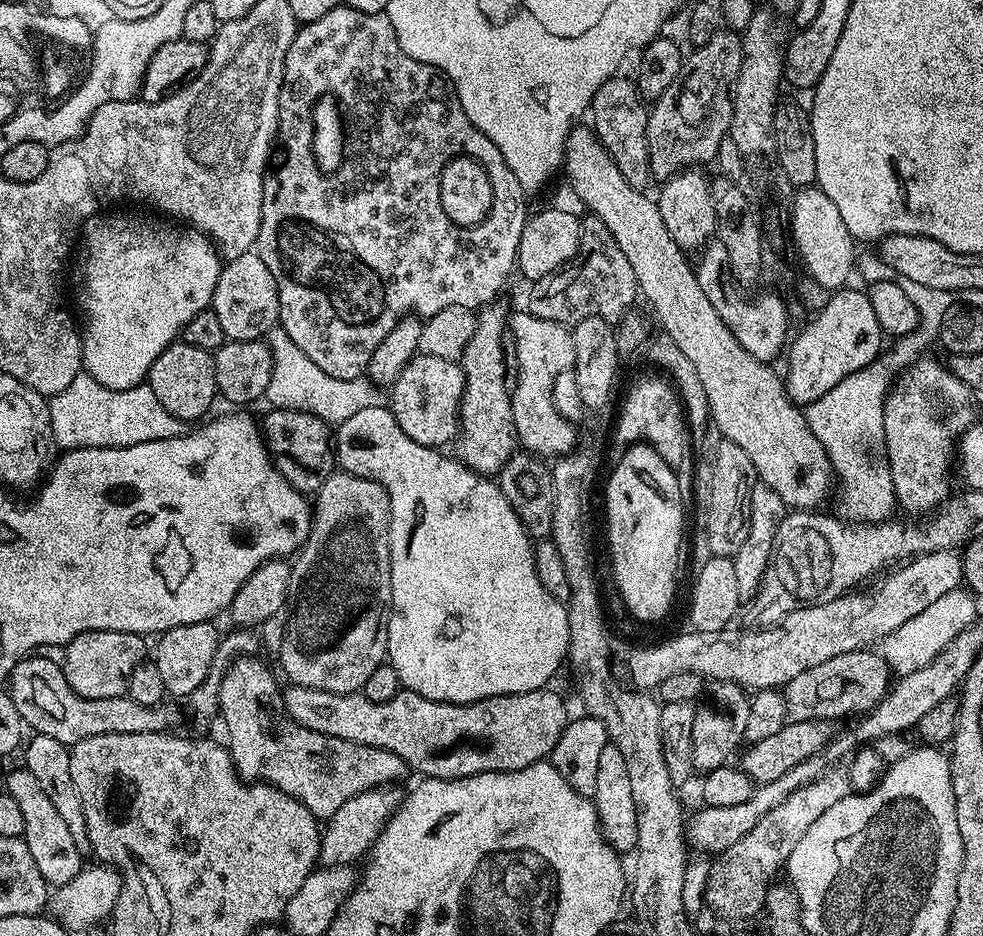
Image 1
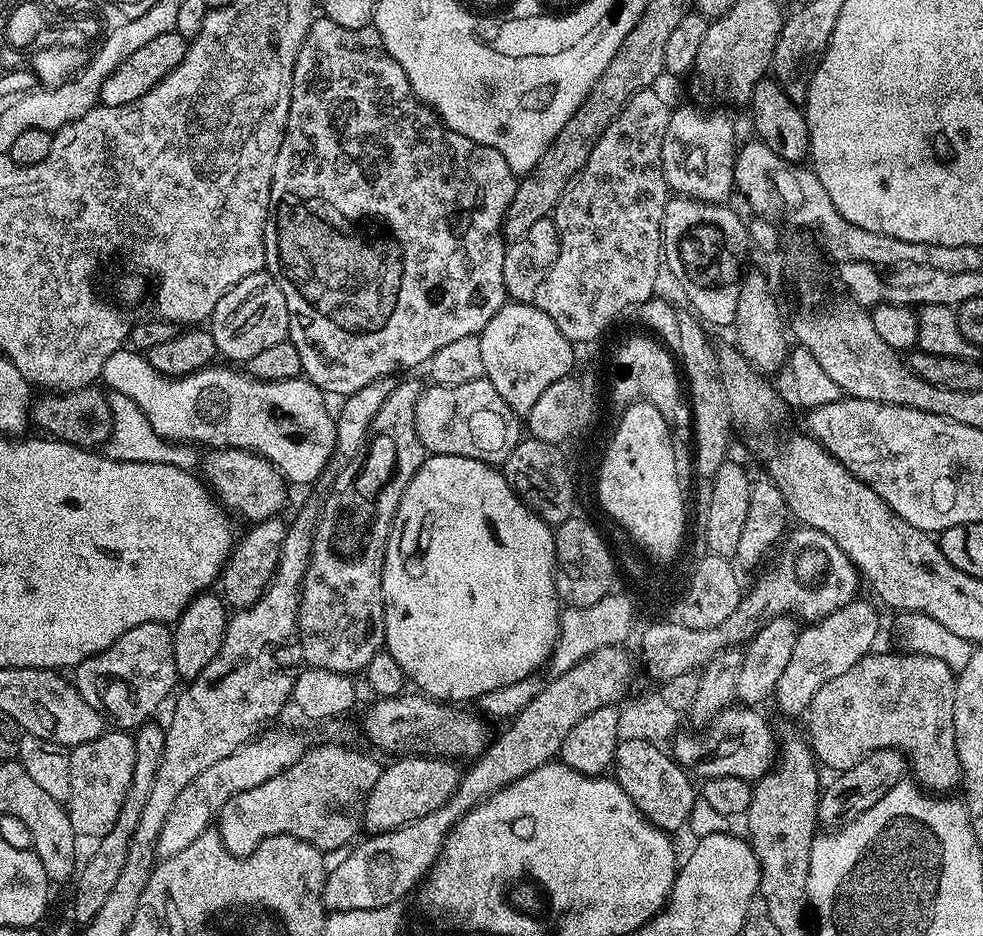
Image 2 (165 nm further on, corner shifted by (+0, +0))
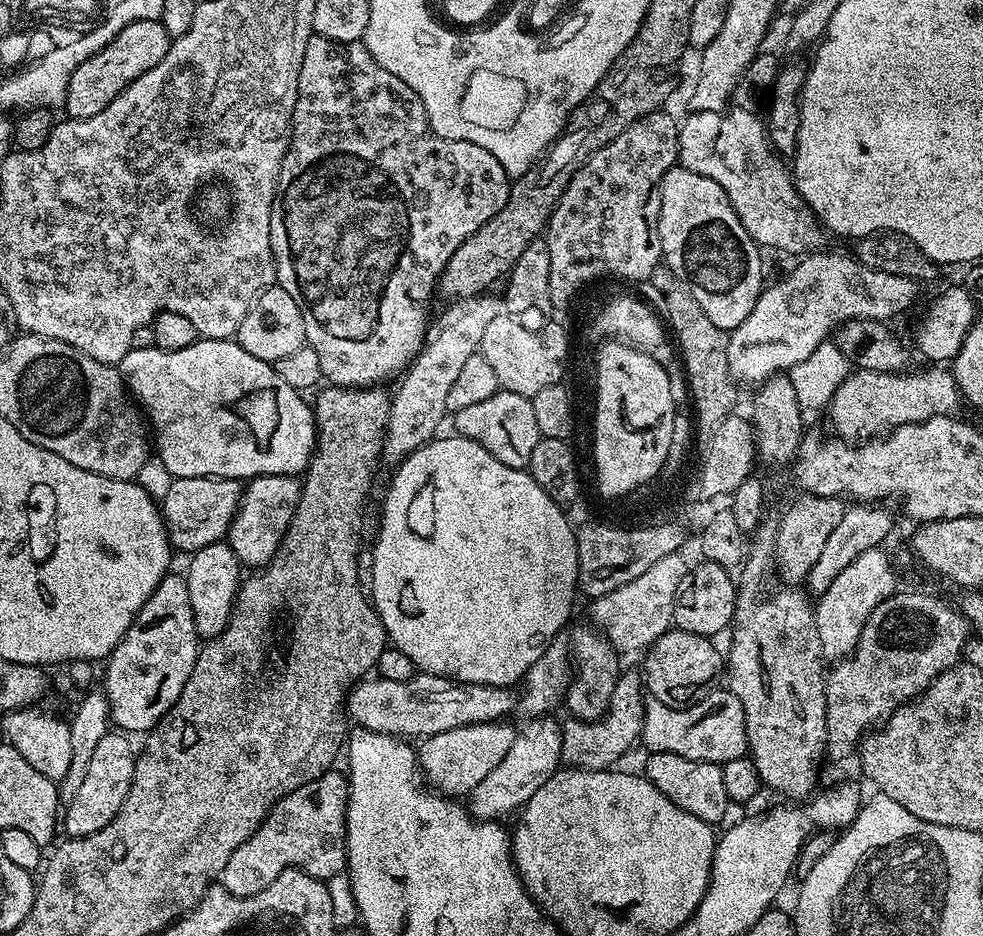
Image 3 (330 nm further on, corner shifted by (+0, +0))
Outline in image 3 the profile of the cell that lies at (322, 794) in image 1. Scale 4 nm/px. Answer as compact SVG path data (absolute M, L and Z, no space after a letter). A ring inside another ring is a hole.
M336 771L322 773L319 780L306 782L274 805L260 829L230 854L230 862L226 862L222 873L222 886L227 892L235 896L258 894L266 890L284 868L301 868L314 879L325 882L345 871L348 862L348 777L343 771Z

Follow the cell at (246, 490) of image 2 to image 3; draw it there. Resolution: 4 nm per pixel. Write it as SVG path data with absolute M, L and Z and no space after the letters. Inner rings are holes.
M217 476L206 478L175 478L162 501L164 526L168 529L168 541L177 553L191 554L202 546L219 544L228 535L228 527L240 508L242 484Z

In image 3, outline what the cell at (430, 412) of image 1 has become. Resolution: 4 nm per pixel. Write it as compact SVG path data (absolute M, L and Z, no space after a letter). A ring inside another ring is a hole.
M495 392L490 398L485 398L474 406L466 406L466 410L458 410L454 414L454 420L455 431L459 435L476 442L478 448L484 449L487 455L498 458L498 462L509 470L527 469L530 454L534 454L534 446L542 438L538 422L534 419L531 399L513 392Z

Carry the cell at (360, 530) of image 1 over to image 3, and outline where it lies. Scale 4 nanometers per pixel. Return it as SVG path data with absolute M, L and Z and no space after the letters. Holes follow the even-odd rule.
M481 294L463 301L460 313L445 328L431 333L430 339L416 354L415 360L408 365L403 373L396 393L391 393L390 414L388 425L384 431L383 459L399 462L412 452L417 452L423 444L427 444L441 431L440 423L448 412L446 394L450 386L454 386L459 371L462 370L466 358L477 355L480 351L482 333L496 316L501 315L502 304L492 294ZM436 332L436 333L435 333ZM404 380L404 381L403 381ZM437 431L437 432L436 432Z

